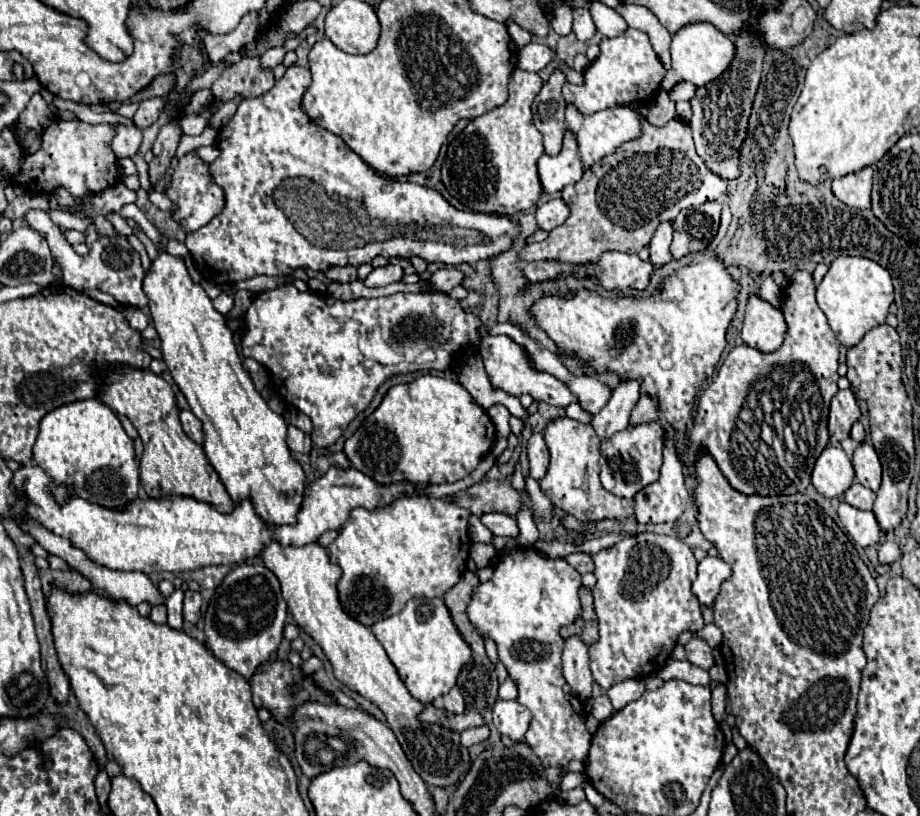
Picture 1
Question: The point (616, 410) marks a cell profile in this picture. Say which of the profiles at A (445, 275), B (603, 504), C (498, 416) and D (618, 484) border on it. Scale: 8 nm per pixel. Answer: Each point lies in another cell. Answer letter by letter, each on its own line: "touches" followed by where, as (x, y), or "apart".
A: apart
B: touches (595, 432)
C: apart
D: touches (613, 435)

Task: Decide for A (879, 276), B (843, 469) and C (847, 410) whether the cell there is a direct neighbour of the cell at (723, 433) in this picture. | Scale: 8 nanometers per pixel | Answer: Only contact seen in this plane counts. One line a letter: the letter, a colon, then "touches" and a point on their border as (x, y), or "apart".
A: touches (825, 316)
B: touches (815, 462)
C: touches (828, 415)

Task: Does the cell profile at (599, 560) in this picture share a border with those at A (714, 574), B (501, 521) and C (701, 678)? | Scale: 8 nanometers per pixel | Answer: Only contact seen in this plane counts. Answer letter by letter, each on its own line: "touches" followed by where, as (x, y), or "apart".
A: touches (691, 585)
B: apart
C: touches (665, 665)

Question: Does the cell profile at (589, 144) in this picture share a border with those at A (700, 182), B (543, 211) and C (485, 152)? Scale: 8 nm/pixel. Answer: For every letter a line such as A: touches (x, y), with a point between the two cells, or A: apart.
A: touches (620, 146)
B: apart
C: apart

